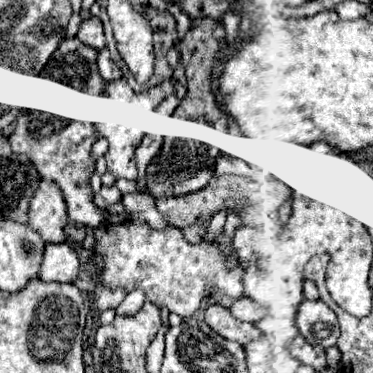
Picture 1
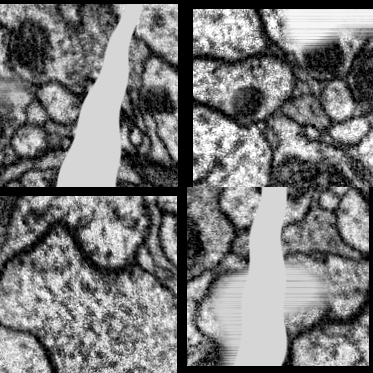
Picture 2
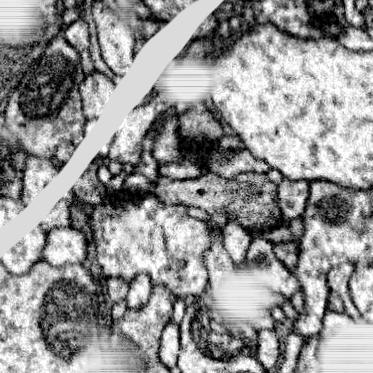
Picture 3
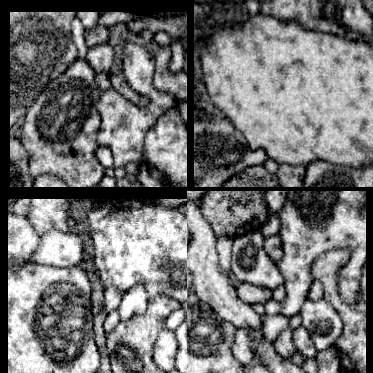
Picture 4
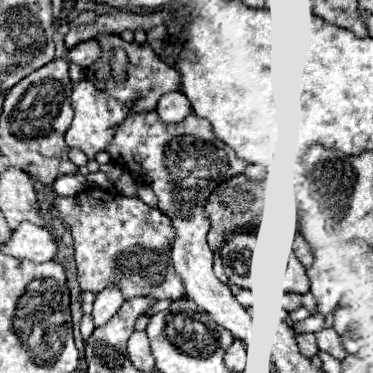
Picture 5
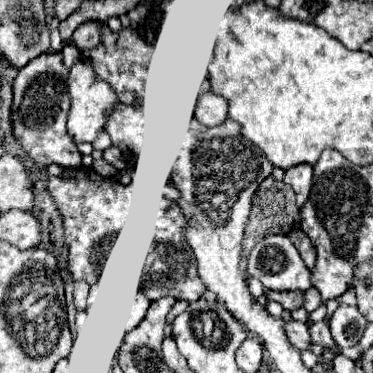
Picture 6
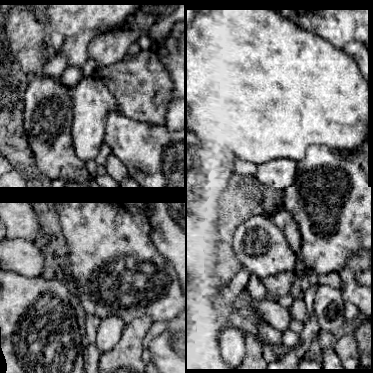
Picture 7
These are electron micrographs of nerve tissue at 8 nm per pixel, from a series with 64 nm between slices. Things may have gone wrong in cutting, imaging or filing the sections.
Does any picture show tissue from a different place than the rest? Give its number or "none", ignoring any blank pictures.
2

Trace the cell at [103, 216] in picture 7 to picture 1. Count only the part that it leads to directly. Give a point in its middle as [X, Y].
[170, 273]

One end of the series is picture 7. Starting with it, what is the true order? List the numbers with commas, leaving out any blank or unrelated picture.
7, 6, 5, 4, 3, 1

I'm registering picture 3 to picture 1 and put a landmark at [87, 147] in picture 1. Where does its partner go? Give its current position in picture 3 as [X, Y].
[83, 123]

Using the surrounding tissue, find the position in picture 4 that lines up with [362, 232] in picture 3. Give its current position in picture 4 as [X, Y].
[342, 221]

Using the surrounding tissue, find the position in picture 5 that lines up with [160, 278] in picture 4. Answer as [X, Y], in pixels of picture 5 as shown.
[140, 274]

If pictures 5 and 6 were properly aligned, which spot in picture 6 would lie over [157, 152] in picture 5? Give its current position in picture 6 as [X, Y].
[194, 152]

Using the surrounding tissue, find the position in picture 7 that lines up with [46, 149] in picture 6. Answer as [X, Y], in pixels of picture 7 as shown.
[55, 166]

